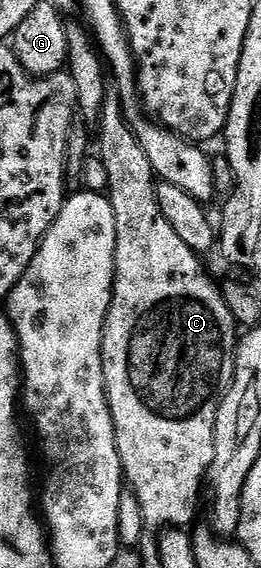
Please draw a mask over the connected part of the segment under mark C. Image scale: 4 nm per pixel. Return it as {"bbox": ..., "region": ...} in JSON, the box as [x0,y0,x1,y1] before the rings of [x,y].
{"bbox":[98,97,238,532],"region":[[[105,97],[98,125],[100,125],[98,157],[102,160],[102,164],[106,164],[106,176],[108,177],[106,197],[114,208],[114,224],[116,225],[116,275],[102,336],[102,364],[104,365],[104,391],[110,404],[110,416],[114,420],[120,467],[124,469],[125,483],[138,496],[138,504],[142,504],[144,524],[149,531],[163,532],[169,528],[188,528],[196,518],[196,501],[200,498],[200,485],[202,487],[205,485],[208,470],[212,467],[214,460],[214,424],[218,416],[218,408],[224,399],[224,393],[230,388],[234,376],[238,323],[227,306],[221,287],[219,285],[216,287],[212,283],[211,276],[204,271],[204,266],[200,263],[203,262],[201,255],[195,254],[179,238],[178,232],[174,232],[170,220],[166,220],[166,216],[162,216],[162,208],[156,195],[158,185],[156,173],[150,160],[146,157],[146,152],[142,152],[142,148],[138,144],[136,133],[132,130],[128,117],[124,114],[119,97]]]}

